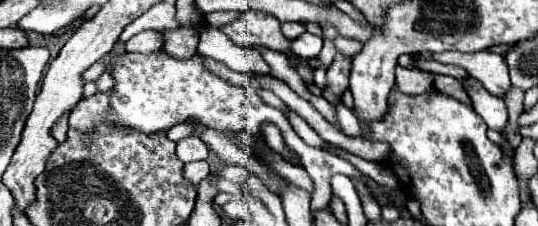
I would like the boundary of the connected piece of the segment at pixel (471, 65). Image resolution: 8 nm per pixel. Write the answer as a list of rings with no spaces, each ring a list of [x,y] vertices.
[[[489,50],[465,54],[465,52],[439,52],[435,54],[437,62],[461,66],[469,72],[469,76],[477,78],[491,94],[505,96],[505,92],[511,88],[509,82],[509,68],[505,64],[503,54],[495,54]]]

